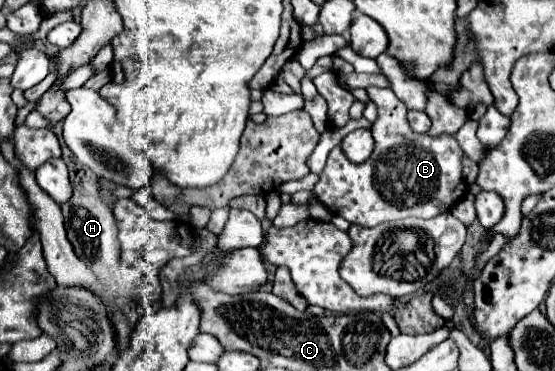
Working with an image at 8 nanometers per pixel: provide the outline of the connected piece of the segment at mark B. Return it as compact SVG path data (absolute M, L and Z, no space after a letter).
M368 87L366 91L370 101L378 105L378 123L372 125L376 149L368 161L356 165L346 159L340 147L334 147L314 187L316 199L334 215L362 227L406 217L430 219L448 211L466 195L466 181L462 179L464 151L458 141L452 135L428 137L414 133L406 119L406 105L392 89Z

